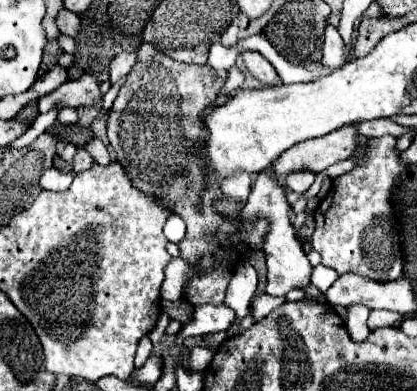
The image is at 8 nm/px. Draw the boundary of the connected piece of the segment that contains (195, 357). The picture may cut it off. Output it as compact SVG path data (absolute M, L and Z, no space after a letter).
M196 347L194 351L190 351L190 369L192 371L204 371L210 365L210 357L214 357L212 349Z

